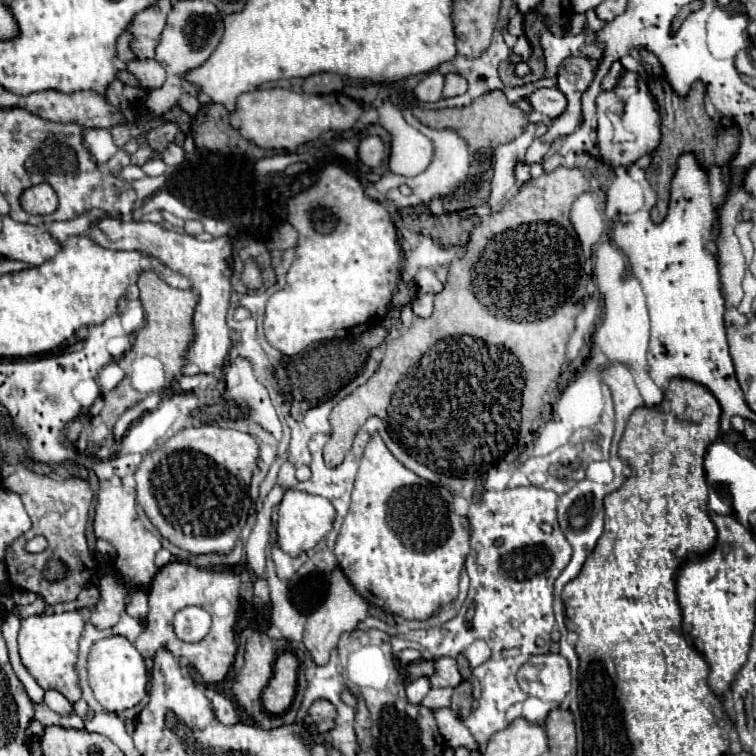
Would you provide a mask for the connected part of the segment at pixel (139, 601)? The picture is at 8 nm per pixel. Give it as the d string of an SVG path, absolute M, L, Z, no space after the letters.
M142 590L134 592L134 596L132 596L132 602L128 604L126 612L128 612L128 614L130 614L132 618L138 618L138 620L142 620L142 618L146 616L146 612L148 612L148 602L146 602L146 592L142 592Z

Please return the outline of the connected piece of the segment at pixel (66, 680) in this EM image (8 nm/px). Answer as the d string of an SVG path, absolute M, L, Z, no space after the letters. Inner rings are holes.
M70 610L70 612L24 618L18 632L20 658L26 670L32 674L32 678L38 682L40 688L58 690L72 704L76 704L82 698L76 662L78 662L78 640L84 632L84 626L86 626L84 616L76 610Z

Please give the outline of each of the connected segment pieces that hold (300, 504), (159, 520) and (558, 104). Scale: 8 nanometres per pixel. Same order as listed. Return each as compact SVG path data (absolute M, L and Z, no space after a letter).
M286 490L278 510L278 546L292 558L298 558L300 554L312 550L332 530L334 516L336 510L326 498L300 490Z
M218 426L180 430L162 448L144 456L136 472L138 502L174 546L190 554L226 556L234 550L252 506L248 488L256 460L258 444L246 432Z
M540 88L528 100L536 112L540 112L550 120L558 118L568 106L566 96L558 88Z

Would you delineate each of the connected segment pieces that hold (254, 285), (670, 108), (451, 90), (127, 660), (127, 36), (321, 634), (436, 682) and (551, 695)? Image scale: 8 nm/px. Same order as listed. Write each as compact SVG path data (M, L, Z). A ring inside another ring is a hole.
M248 258L244 262L244 270L242 270L242 282L248 290L258 290L262 288L262 272L258 268L258 264L254 262L254 258Z
M648 78L648 84L660 102L660 116L662 116L662 142L652 156L650 168L646 170L646 178L658 194L658 202L652 208L652 222L660 224L668 212L670 182L678 170L678 158L682 154L694 154L698 164L704 170L710 170L712 166L726 166L738 154L738 148L740 148L738 138L740 136L738 136L738 128L724 130L722 126L716 126L712 122L712 118L706 114L706 110L704 110L704 84L702 82L694 82L692 90L686 98L676 96L666 82L658 82L658 80ZM660 86L662 86L662 92L660 92Z
M448 74L446 76L446 84L444 84L444 96L452 98L452 96L462 96L468 90L468 82L462 74Z
M110 636L92 646L88 658L88 680L100 706L108 712L118 714L122 710L134 708L138 702L146 698L146 686L150 676L146 662L142 654L134 648L134 644L128 642L124 636Z
M124 30L122 36L118 38L118 58L120 60L136 60L136 54L130 48L130 40L132 40L132 32Z
M334 568L330 574L330 588L324 604L308 616L306 630L304 630L304 646L312 654L316 664L326 664L330 652L336 648L340 636L344 632L352 632L358 622L362 622L368 616L368 602L352 588L352 584L346 580L340 568Z
M438 658L436 660L436 672L430 676L432 688L442 688L442 686L458 686L462 682L462 676L458 672L458 664L454 658Z
M562 654L532 656L518 672L520 688L542 702L560 704L572 688L570 664Z

